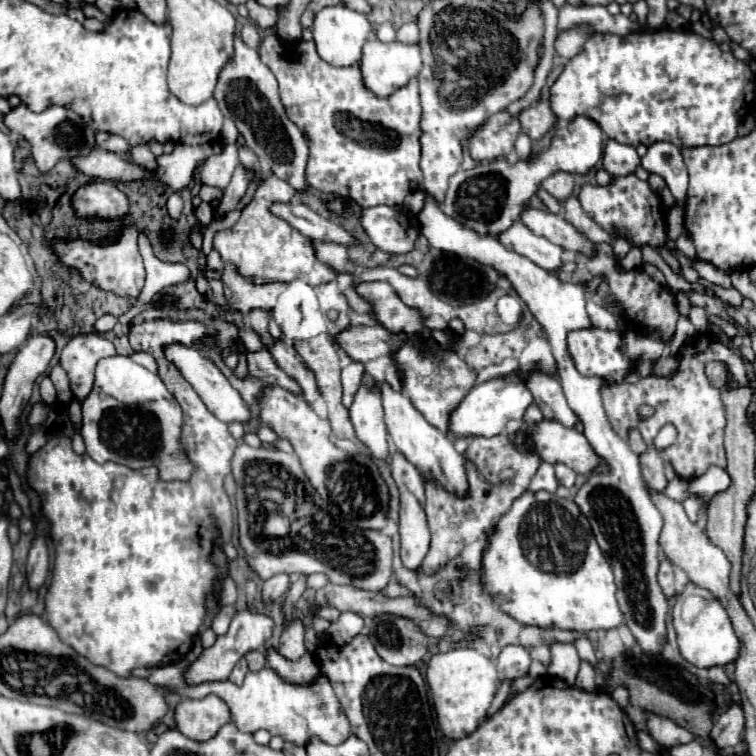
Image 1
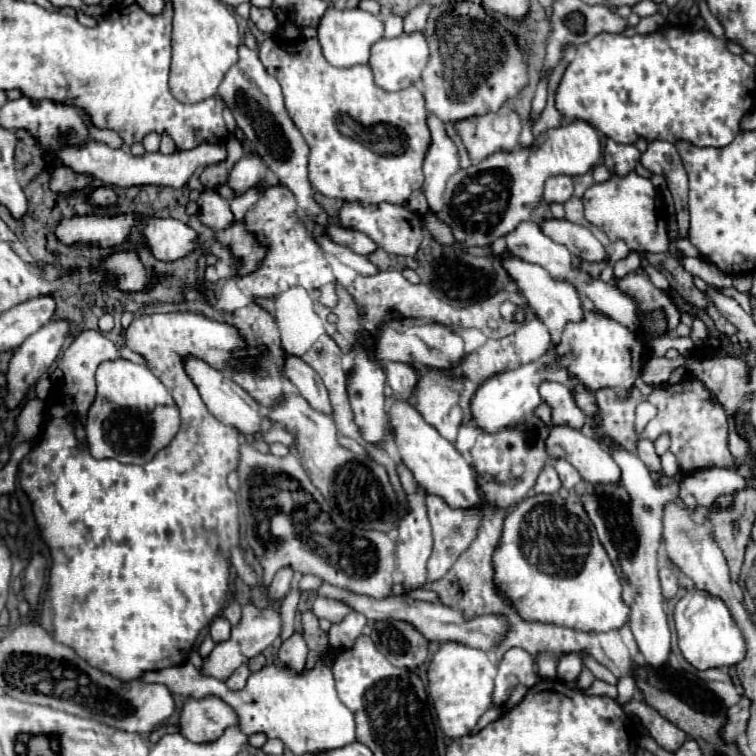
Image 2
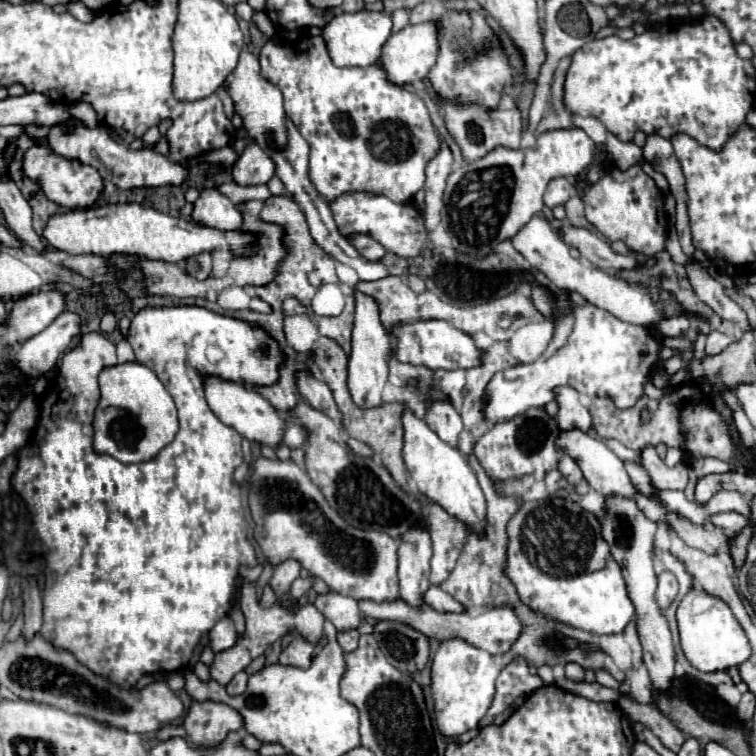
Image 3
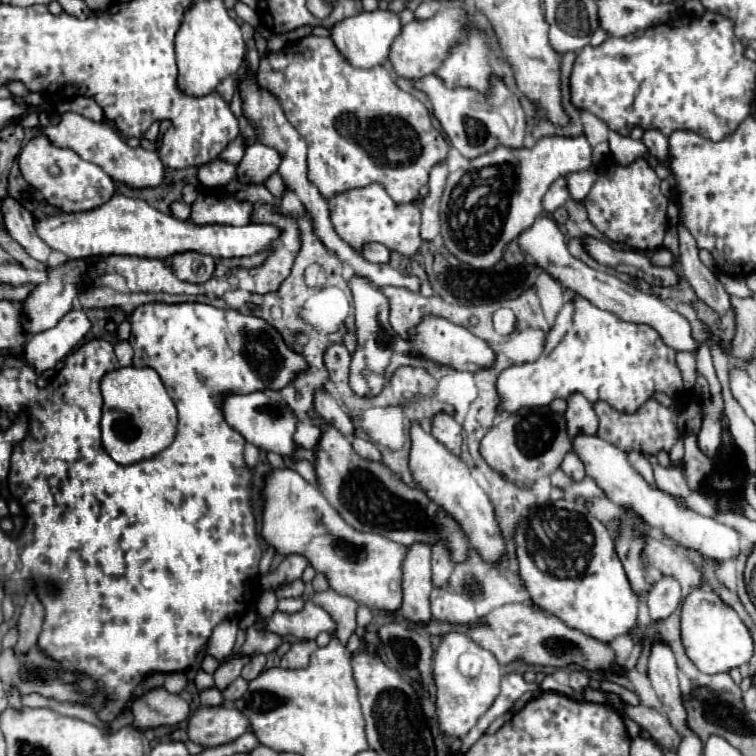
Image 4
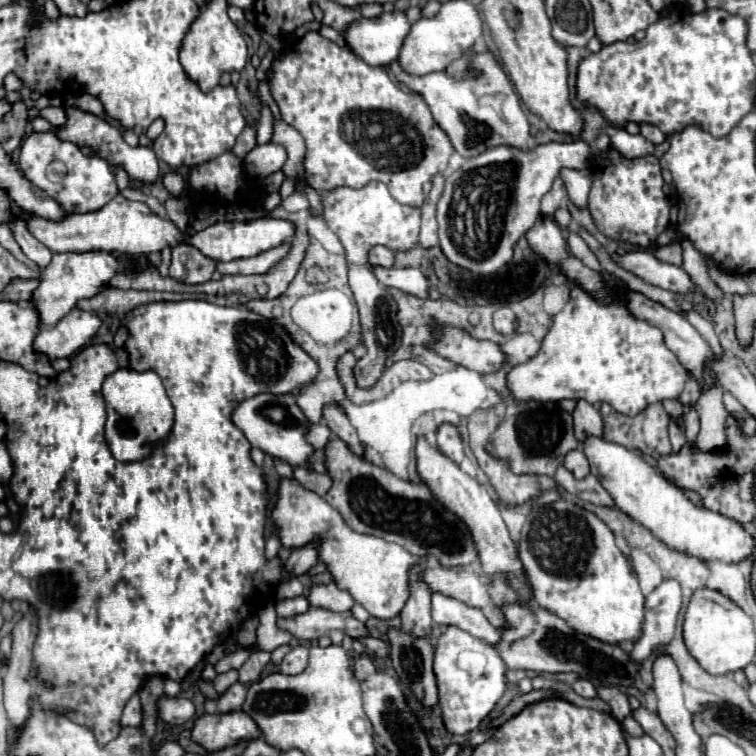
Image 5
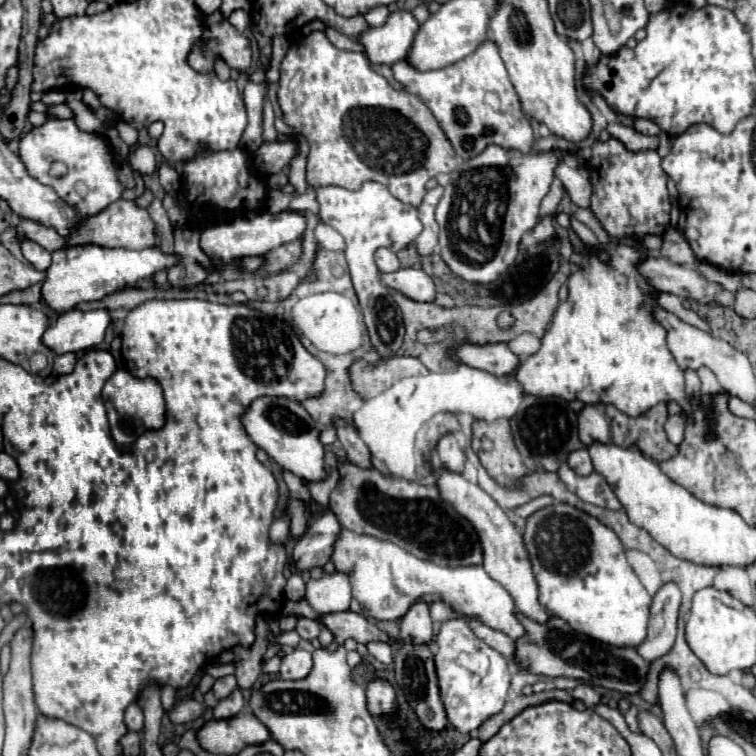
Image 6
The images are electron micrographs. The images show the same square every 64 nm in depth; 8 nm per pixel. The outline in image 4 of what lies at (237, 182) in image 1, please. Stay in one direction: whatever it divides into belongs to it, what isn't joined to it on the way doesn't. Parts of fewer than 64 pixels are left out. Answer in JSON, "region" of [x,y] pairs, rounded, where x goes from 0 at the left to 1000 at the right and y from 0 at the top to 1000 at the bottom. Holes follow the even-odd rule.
{"region":[[[344,188],[331,190],[328,201],[312,220],[312,230],[317,241],[347,243],[354,233],[360,233],[370,220],[370,204],[362,196],[354,196]]]}

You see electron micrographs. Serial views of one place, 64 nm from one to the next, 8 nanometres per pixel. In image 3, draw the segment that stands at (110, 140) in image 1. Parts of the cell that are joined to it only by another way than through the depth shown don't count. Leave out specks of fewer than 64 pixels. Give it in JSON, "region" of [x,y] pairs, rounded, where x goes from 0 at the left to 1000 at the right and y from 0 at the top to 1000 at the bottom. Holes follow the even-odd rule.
{"region":[[[103,135],[103,138],[95,138],[90,146],[93,146],[93,151],[95,151],[101,159],[106,159],[111,167],[116,167],[116,169],[127,169],[127,167],[130,167],[127,148],[124,148],[124,143],[122,143],[119,138]]]}

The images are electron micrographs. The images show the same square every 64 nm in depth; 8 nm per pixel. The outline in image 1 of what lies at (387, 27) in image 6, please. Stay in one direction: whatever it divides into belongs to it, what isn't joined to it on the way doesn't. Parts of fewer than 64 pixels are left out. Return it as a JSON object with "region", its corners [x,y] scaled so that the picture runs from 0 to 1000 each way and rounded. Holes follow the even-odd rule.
{"region":[[[434,8],[418,19],[413,32],[413,48],[423,77],[439,87],[468,87],[479,74],[479,61],[487,48],[495,45],[492,32],[479,16],[463,13],[458,8]]]}

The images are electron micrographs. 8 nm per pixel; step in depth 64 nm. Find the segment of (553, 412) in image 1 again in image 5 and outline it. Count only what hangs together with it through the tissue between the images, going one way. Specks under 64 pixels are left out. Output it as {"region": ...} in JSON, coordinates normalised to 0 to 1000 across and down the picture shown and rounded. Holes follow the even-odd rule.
{"region":[[[765,529],[757,553],[759,553],[759,571],[765,582],[772,582],[778,577],[796,577],[796,553],[791,537],[778,534],[775,529]]]}

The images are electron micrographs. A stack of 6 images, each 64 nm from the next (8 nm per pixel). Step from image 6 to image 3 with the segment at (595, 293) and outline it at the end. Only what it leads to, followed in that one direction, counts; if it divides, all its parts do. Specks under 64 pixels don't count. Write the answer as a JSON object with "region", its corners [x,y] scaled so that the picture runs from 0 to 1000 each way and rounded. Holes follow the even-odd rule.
{"region":[[[783,402],[759,407],[757,439],[741,455],[738,434],[722,466],[704,481],[677,484],[659,492],[640,519],[640,553],[648,561],[680,556],[698,540],[717,540],[733,529],[735,511],[757,511],[775,524],[807,524],[817,540],[833,540],[849,524],[849,508],[857,505],[868,481],[889,474],[894,466],[878,460],[852,431],[836,431]]]}

